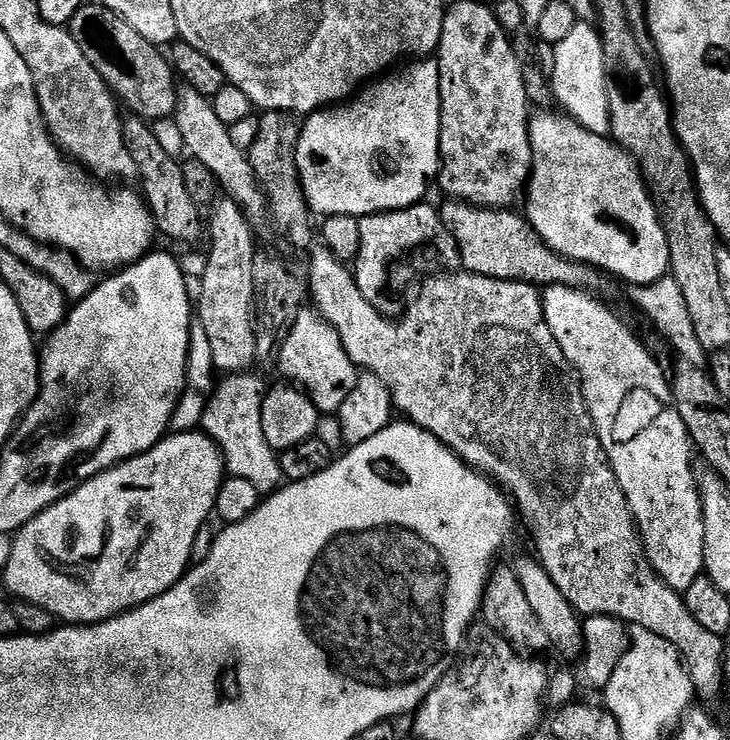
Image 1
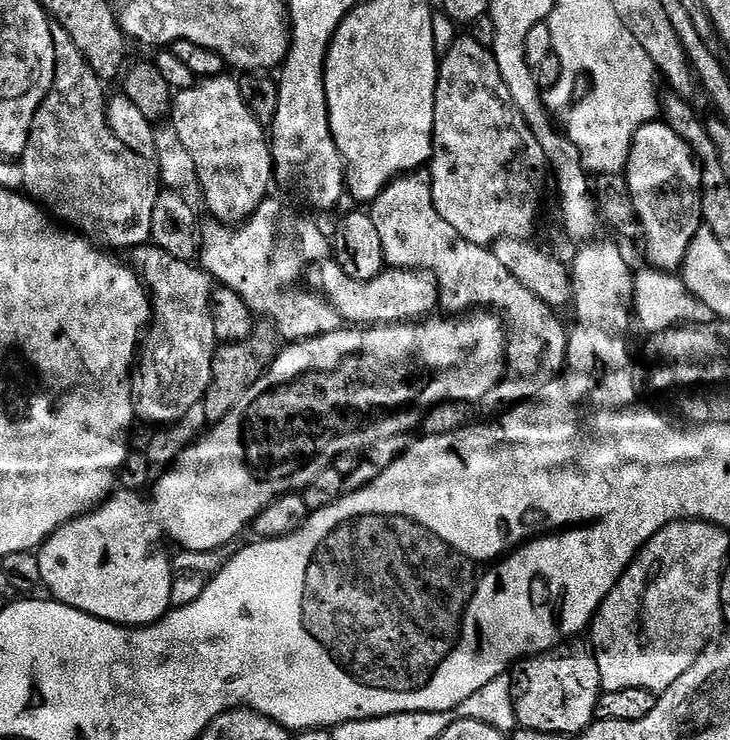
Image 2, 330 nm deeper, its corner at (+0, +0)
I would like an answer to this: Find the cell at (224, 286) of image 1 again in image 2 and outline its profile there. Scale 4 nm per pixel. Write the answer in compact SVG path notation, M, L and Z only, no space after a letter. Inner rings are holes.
M225 74L222 76L210 76L201 79L192 88L187 88L181 92L176 92L172 101L172 115L170 117L171 127L176 129L178 138L182 138L182 146L186 146L186 154L190 154L190 158L194 158L194 166L196 167L196 176L200 179L200 192L204 200L208 203L211 219L218 220L222 224L236 226L244 219L255 217L257 210L260 208L260 203L263 200L269 199L270 192L268 187L273 187L274 184L274 165L272 163L272 149L270 147L269 137L266 135L265 125L256 121L254 114L250 114L250 110L246 106L246 102L242 102L242 90L239 83L235 79L231 80L231 75Z

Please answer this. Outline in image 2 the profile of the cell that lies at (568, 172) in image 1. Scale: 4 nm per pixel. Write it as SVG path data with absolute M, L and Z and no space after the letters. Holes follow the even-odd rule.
M653 122L634 134L626 169L629 193L639 220L644 252L653 269L675 273L686 258L686 250L702 227L700 218L700 169L688 144L668 124Z

